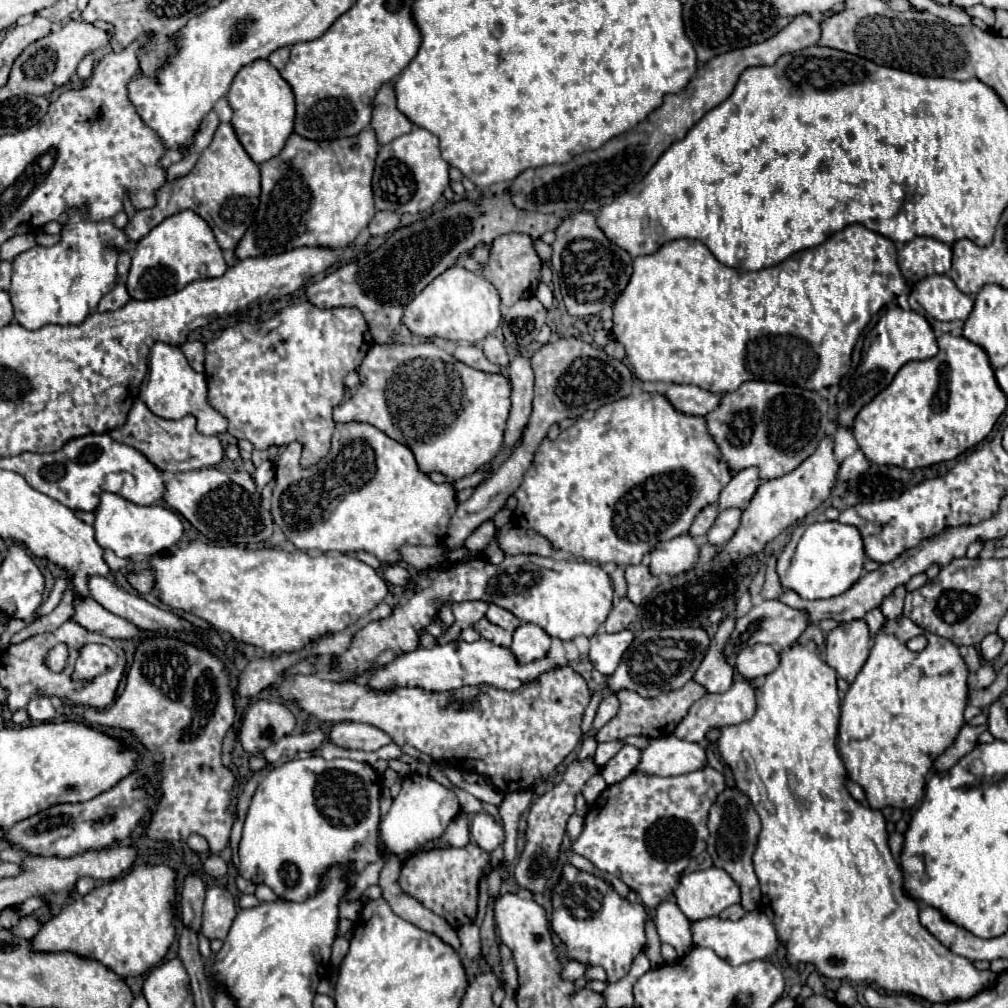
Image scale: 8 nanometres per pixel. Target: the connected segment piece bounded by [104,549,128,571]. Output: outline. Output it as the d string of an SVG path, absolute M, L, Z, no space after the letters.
M104 549L104 559L109 567L114 571L125 568L128 564L128 560L117 557L114 552L108 549Z

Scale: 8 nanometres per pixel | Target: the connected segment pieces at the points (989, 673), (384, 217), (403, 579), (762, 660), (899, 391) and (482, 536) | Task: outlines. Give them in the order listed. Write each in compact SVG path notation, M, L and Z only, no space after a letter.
M981 665L981 667L977 669L975 677L977 677L977 683L979 683L977 687L979 687L979 689L983 689L985 685L991 685L991 683L993 683L993 677L995 677L993 665L991 665L991 669L987 669L987 665Z
M377 211L375 217L369 223L369 233L371 235L385 235L389 231L395 231L401 227L399 213L393 211Z
M401 563L385 565L385 569L383 569L383 577L385 577L391 585L399 585L399 587L403 587L403 585L409 581L409 577L411 577L411 569L407 569L407 567L401 565Z
M757 643L757 645L751 645L749 649L743 649L737 655L737 663L735 663L737 671L747 681L773 673L773 669L777 669L777 665L779 665L777 647L765 645L765 643Z
M945 333L939 337L939 353L925 361L911 361L899 369L893 383L881 391L861 413L853 425L853 435L863 449L865 457L879 465L897 465L903 469L929 467L941 461L949 461L965 453L983 441L1001 413L1007 407L1007 397L1001 391L989 357L981 345Z
M485 521L485 525L477 527L475 533L471 537L467 537L465 547L471 551L483 551L483 547L487 547L487 543L493 539L493 535L495 535L493 521Z

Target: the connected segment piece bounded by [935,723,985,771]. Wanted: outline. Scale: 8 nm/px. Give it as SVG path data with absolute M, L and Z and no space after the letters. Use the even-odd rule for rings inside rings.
M965 723L965 725L961 727L961 731L959 731L955 743L953 743L941 757L937 757L937 761L935 761L935 771L947 771L947 769L951 769L965 753L973 751L975 745L977 745L977 737L979 737L979 733L981 733L983 729L985 729L985 727L973 727L973 725L967 725L967 723Z

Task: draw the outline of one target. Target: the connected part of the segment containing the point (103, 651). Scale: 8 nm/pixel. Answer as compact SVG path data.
M85 645L79 653L73 679L93 679L97 673L105 673L109 665L115 665L115 653L107 645Z

